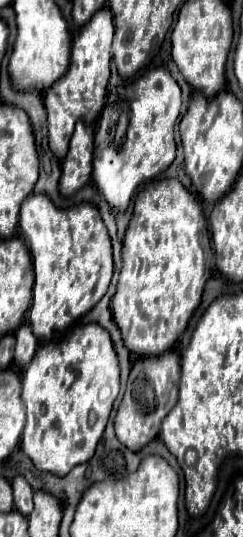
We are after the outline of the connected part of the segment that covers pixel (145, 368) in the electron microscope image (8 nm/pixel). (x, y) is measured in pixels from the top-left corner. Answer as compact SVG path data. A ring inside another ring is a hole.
M167 351L159 357L145 357L133 365L125 397L115 417L117 439L127 449L141 451L149 441L153 441L159 435L161 421L177 403L179 377L181 377L181 365L179 365L179 355L175 351Z

